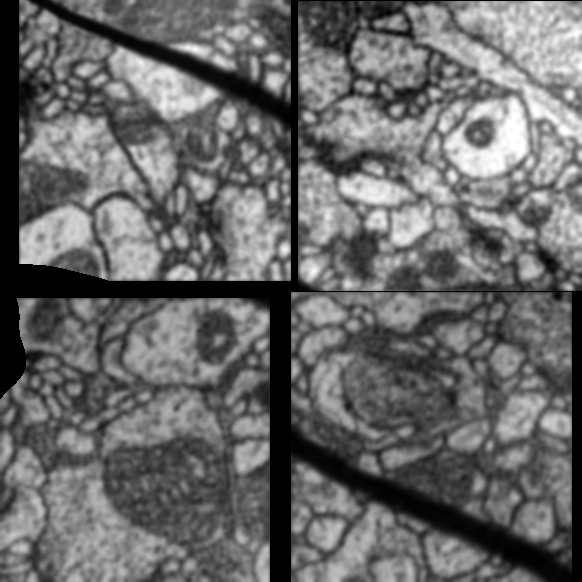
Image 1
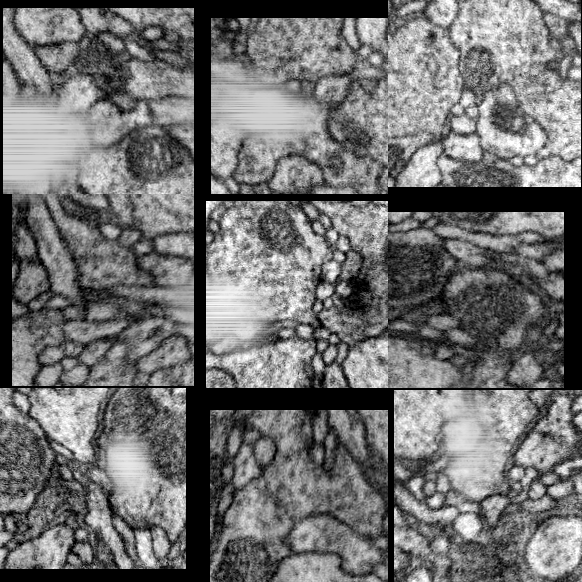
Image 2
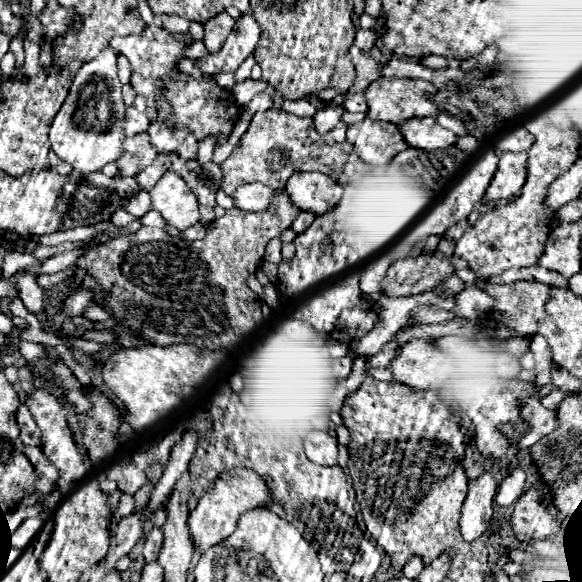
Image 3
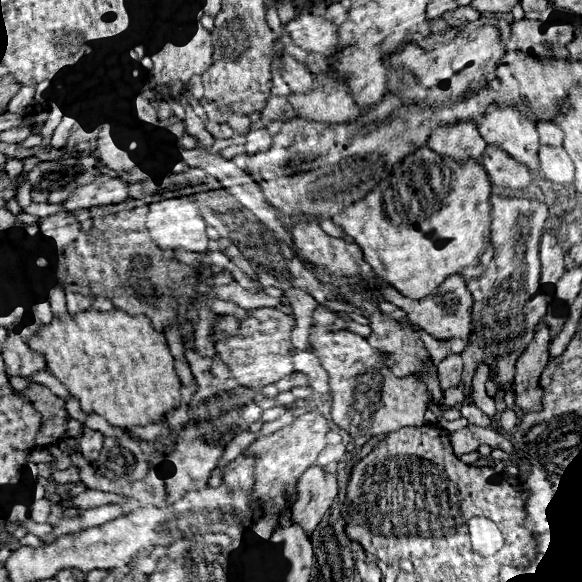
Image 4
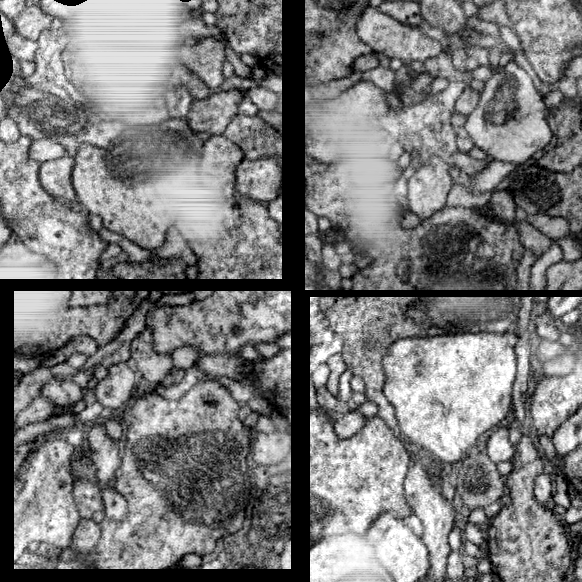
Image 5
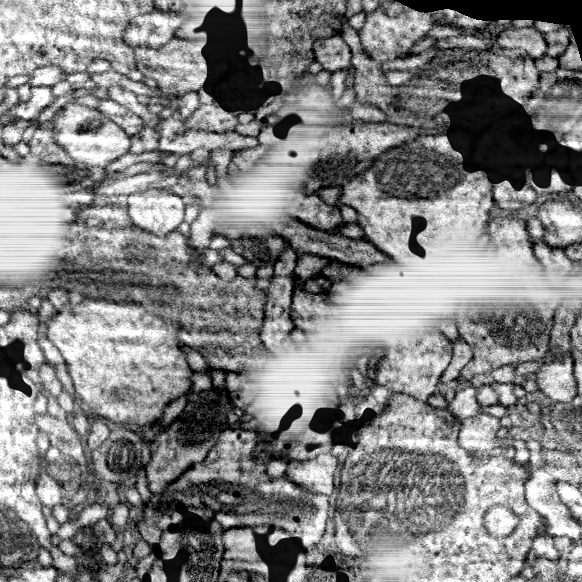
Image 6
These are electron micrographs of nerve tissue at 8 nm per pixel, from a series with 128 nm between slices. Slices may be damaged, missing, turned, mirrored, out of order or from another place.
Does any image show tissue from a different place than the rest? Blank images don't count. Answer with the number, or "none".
none

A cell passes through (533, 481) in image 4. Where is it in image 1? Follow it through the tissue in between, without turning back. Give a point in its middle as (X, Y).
(70, 441)

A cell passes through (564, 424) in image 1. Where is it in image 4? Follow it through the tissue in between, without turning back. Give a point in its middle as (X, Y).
(258, 140)

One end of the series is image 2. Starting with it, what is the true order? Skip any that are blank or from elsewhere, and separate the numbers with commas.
2, 3, 5, 1, 6, 4

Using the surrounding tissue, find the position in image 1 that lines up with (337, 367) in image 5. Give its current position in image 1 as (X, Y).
(52, 48)

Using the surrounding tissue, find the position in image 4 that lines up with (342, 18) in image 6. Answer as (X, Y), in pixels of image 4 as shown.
(334, 7)

